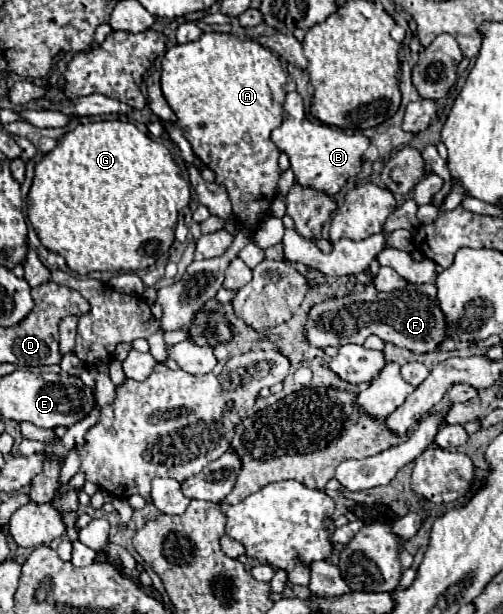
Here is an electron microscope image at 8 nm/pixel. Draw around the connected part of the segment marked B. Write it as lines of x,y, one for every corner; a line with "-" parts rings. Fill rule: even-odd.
290,92
284,102
284,122
280,128
272,132
272,142
280,152
286,152
290,158
290,168
294,172
296,184
302,188
312,188
334,196
348,182
348,178
356,176
362,166
362,152
368,148
368,138
362,134
344,134
338,128
310,122
304,112
304,102
298,92

